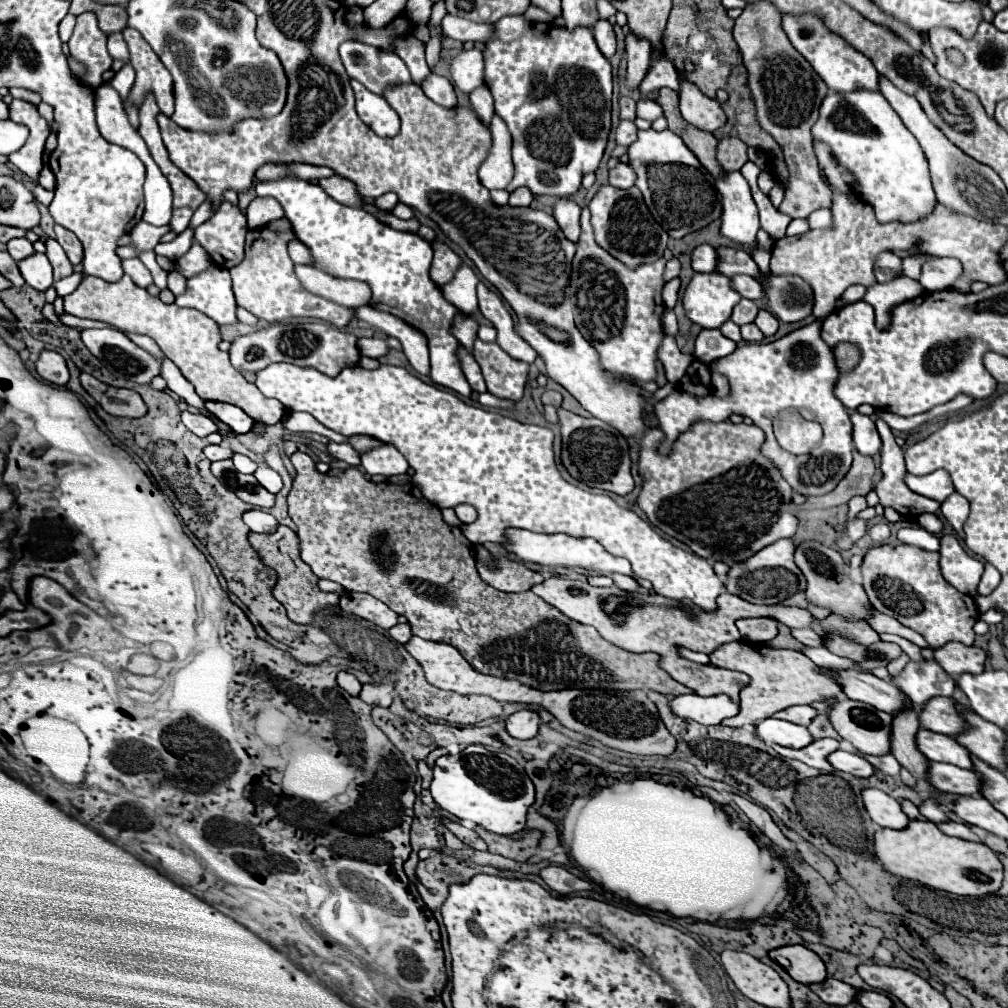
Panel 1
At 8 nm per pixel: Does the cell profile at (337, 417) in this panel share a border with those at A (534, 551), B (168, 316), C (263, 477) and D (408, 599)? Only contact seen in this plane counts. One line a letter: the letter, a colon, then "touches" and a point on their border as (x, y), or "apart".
A: touches (583, 537)
B: touches (270, 397)
C: apart
D: touches (423, 495)

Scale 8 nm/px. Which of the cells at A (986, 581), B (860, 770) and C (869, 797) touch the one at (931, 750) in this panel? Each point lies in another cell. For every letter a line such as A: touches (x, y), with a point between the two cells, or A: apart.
A: apart
B: apart
C: apart

